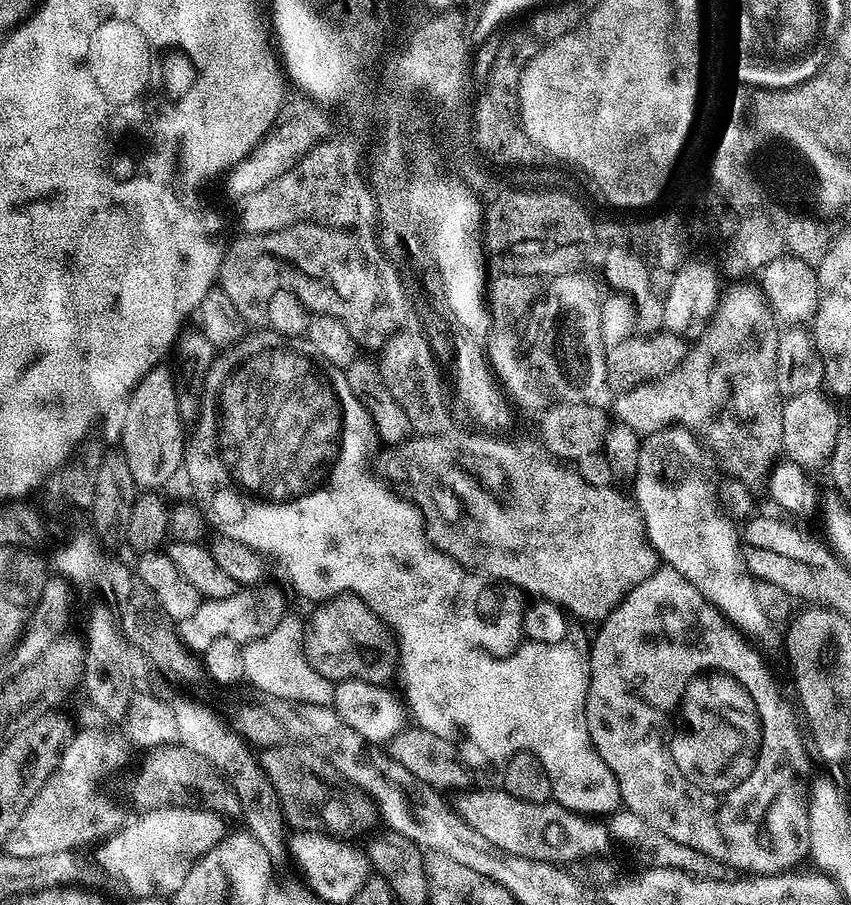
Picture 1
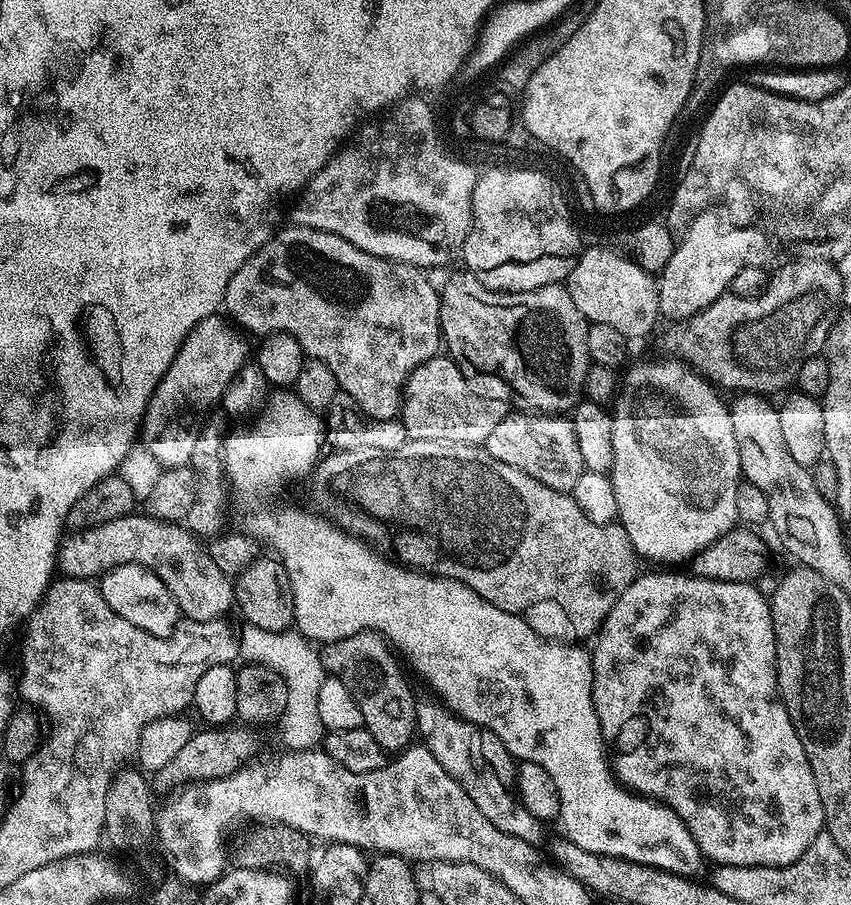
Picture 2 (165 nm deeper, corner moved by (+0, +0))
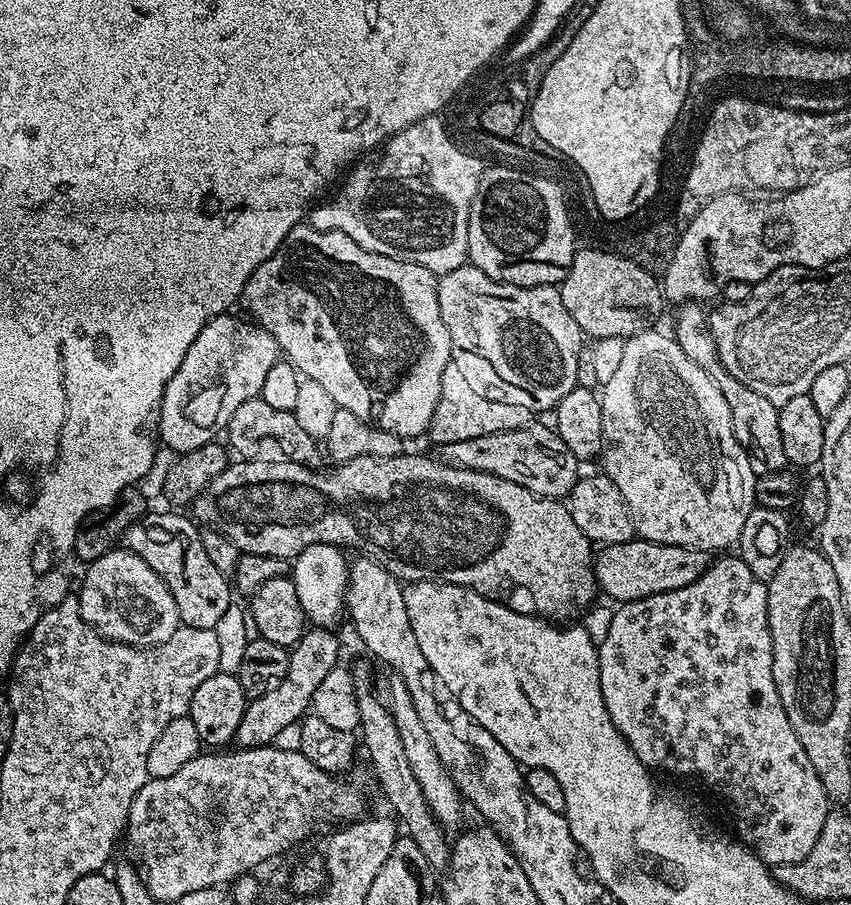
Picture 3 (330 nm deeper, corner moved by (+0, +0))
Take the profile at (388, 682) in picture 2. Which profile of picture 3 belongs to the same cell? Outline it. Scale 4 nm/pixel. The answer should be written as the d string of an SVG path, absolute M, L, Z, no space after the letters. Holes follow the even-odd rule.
M355 665L352 668L352 677L358 694L359 731L364 732L362 748L363 751L364 748L368 751L368 758L372 762L373 770L376 771L380 788L384 791L385 798L392 803L393 810L396 811L395 819L399 827L418 842L418 850L426 854L433 869L447 869L452 858L452 844L446 837L440 836L441 825L424 801L423 792L410 770L410 762L406 762L406 749L402 746L402 738L398 734L398 726L394 724L392 712L381 697L380 700L376 697L376 692L372 689L372 672L366 665Z

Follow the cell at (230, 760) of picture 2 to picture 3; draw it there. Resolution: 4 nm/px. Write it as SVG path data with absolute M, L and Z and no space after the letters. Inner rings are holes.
M312 626L305 631L304 637L298 641L288 653L288 665L286 666L286 678L282 678L282 682L278 686L274 686L274 690L270 690L270 694L262 694L262 698L254 698L248 700L244 705L244 713L242 714L242 722L238 722L238 730L236 731L235 743L243 748L266 748L275 745L278 734L282 734L286 726L291 724L299 724L304 719L306 713L312 707L312 699L314 698L314 690L318 690L318 685L326 678L326 674L330 674L330 670L337 667L340 656L340 640L324 626Z

